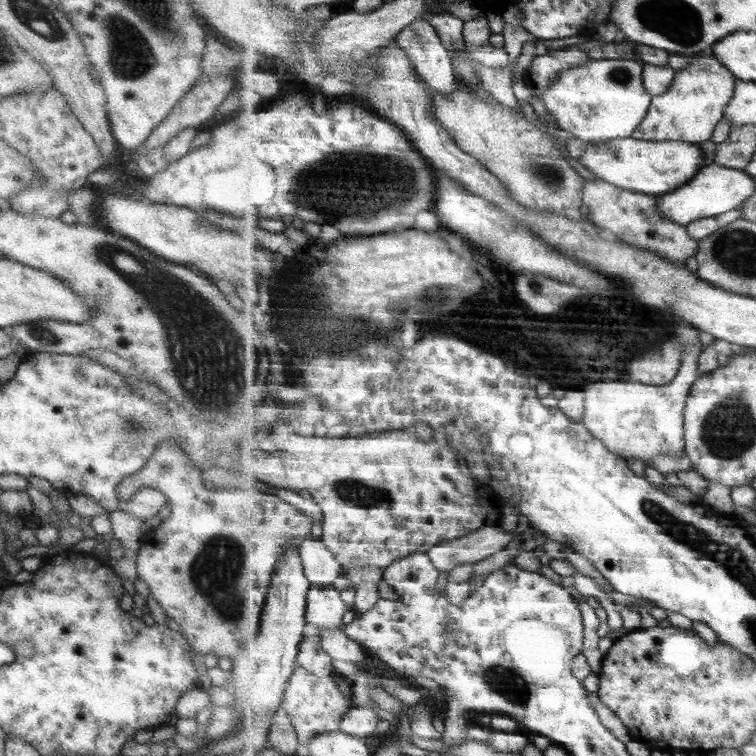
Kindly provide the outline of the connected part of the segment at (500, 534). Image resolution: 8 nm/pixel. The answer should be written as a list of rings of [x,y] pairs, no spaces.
[[[484,527],[452,540],[442,542],[428,552],[442,572],[452,572],[462,564],[476,564],[489,556],[501,553],[514,540],[514,533],[502,527]]]

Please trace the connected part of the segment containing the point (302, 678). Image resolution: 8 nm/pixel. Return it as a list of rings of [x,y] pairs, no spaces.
[[[297,667],[286,689],[283,709],[290,714],[290,723],[297,729],[303,746],[309,748],[309,742],[319,734],[341,730],[346,713],[354,707],[342,690],[341,679],[337,674],[326,677],[314,674],[308,667]]]

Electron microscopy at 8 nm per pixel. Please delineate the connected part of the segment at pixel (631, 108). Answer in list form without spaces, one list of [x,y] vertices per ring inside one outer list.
[[[624,59],[589,60],[568,68],[559,74],[557,79],[540,95],[537,100],[542,100],[545,106],[559,122],[560,128],[571,132],[587,143],[608,143],[616,139],[630,138],[642,126],[649,110],[653,105],[655,96],[645,83],[645,63],[626,61]]]

